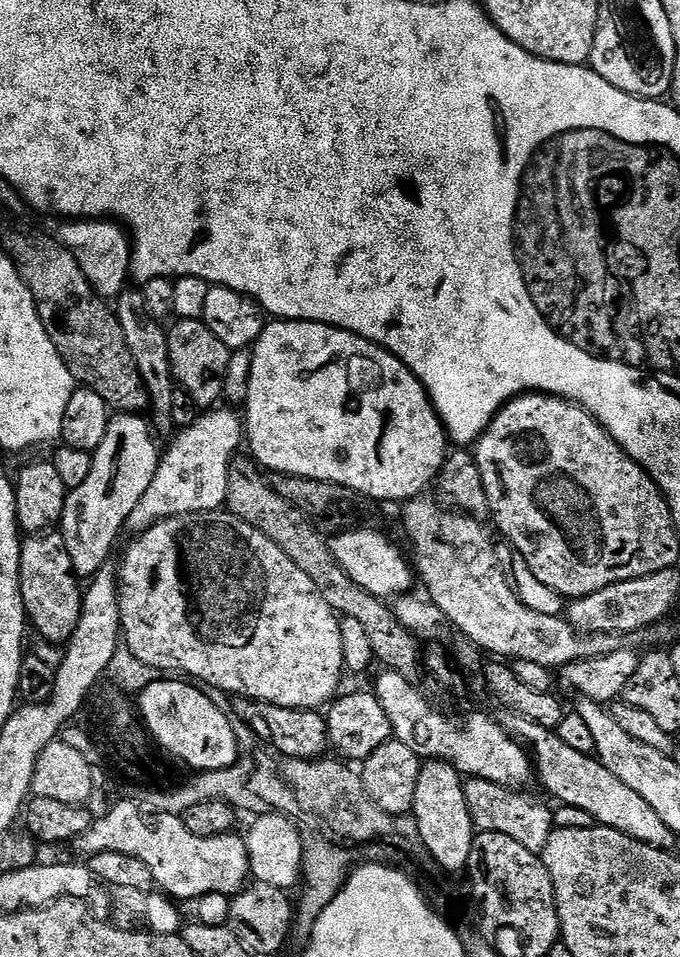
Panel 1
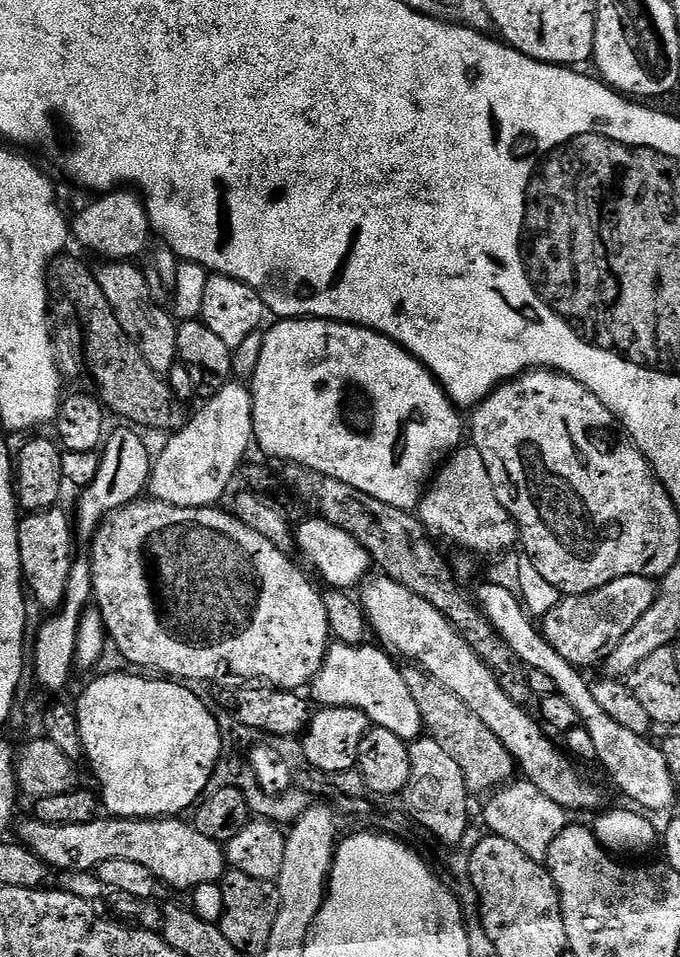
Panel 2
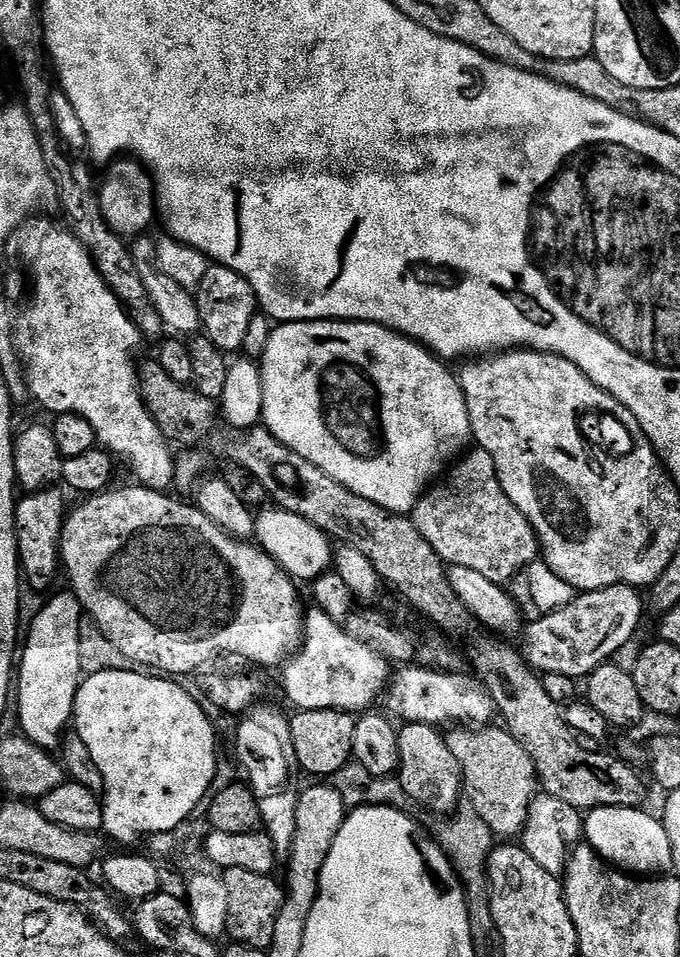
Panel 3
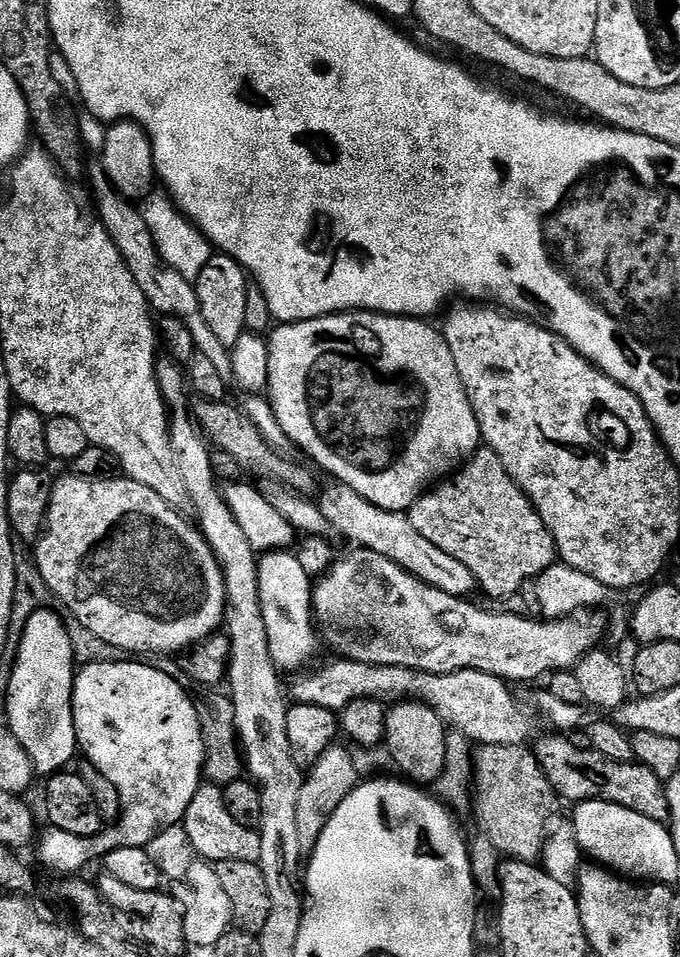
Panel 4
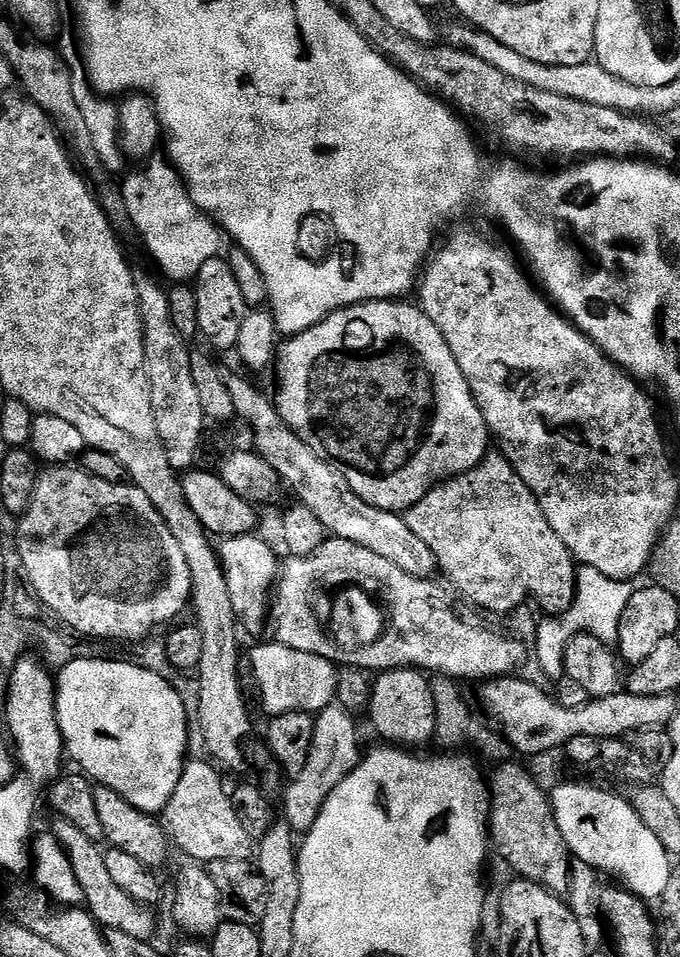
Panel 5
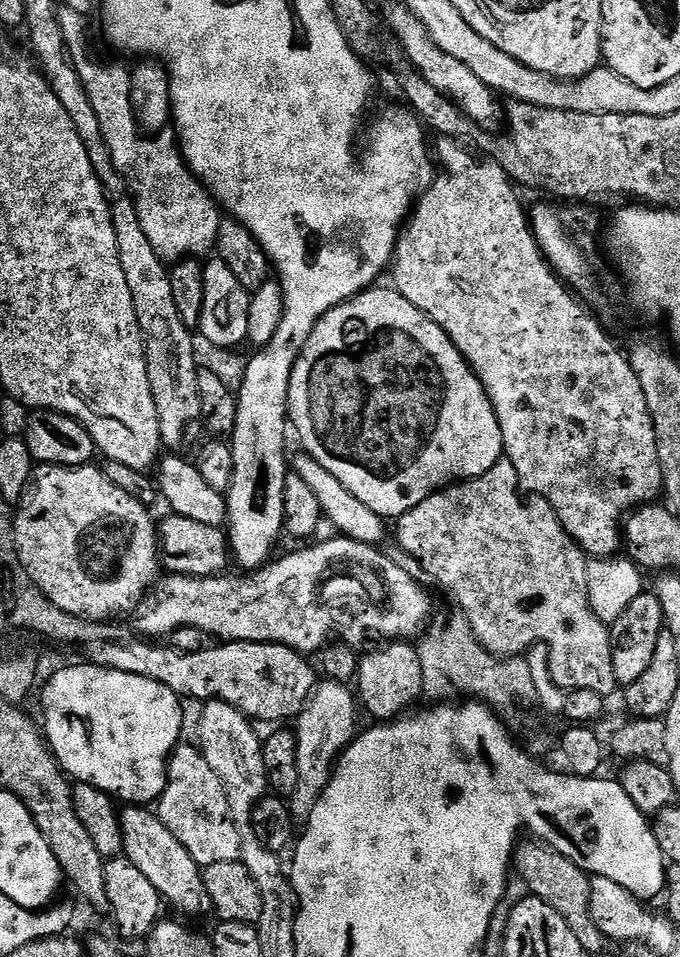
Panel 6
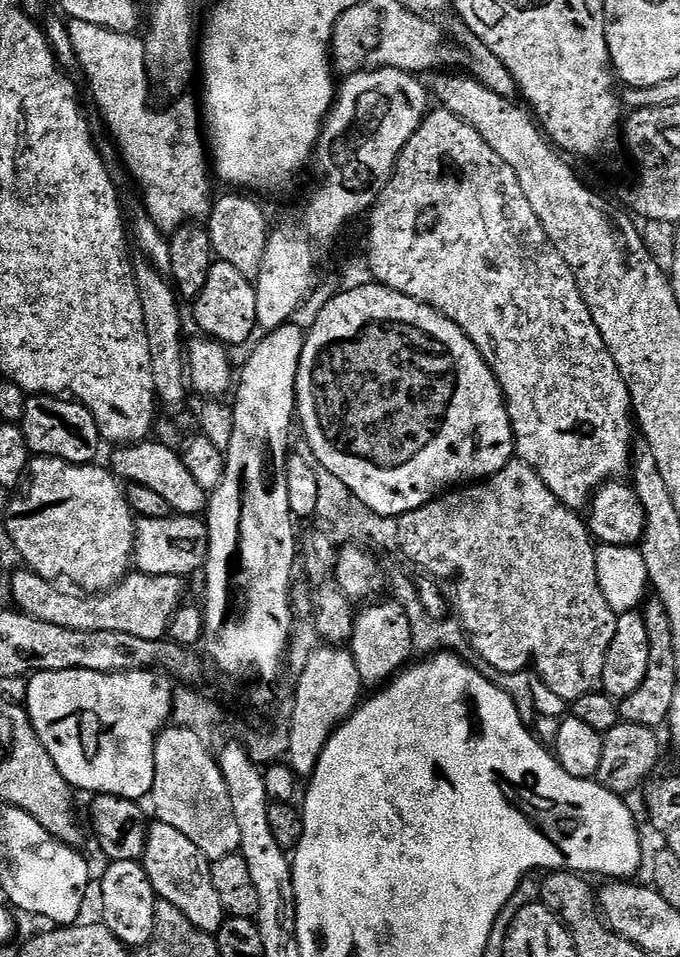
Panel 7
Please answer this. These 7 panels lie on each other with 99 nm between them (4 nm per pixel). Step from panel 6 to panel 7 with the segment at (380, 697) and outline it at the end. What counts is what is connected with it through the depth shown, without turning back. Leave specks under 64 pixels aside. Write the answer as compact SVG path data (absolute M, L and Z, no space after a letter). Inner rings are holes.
M380 598L375 602L365 603L361 607L364 609L361 612L359 609L355 613L352 622L350 651L354 658L354 666L358 668L358 678L361 685L364 686L387 684L414 656L412 635L410 634L410 618L406 618L406 610L396 599L384 599Z

